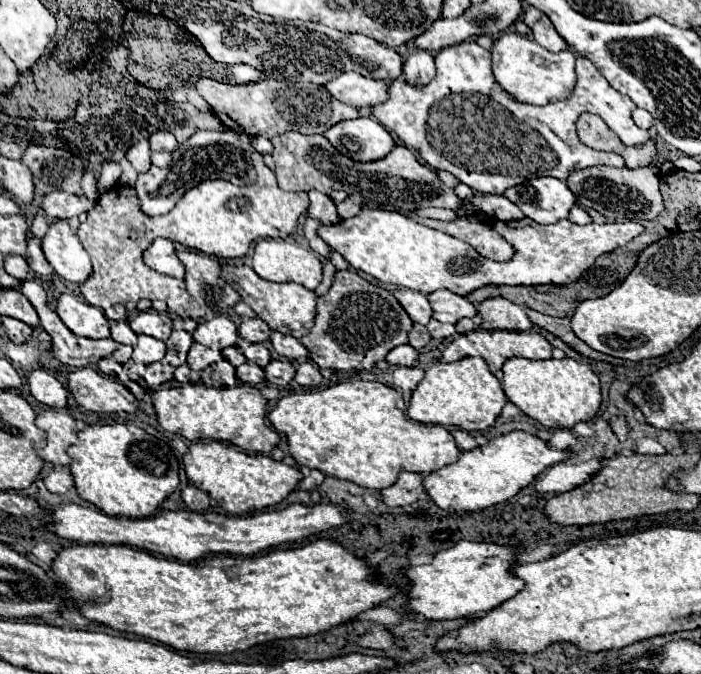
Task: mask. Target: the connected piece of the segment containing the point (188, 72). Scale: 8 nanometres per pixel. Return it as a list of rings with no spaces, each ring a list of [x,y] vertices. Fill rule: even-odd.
[[[128,11],[122,27],[124,27],[128,49],[130,49],[128,71],[138,83],[146,87],[152,87],[152,89],[186,87],[186,85],[194,85],[200,77],[230,79],[230,83],[236,83],[236,85],[266,79],[262,71],[250,65],[244,65],[244,63],[238,63],[238,65],[214,63],[194,35],[186,33],[186,29],[182,29],[176,21],[170,21],[166,17],[158,17],[152,13],[140,13],[140,11]]]

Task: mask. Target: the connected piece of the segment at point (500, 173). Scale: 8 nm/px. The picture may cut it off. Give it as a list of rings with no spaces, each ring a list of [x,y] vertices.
[[[464,41],[452,47],[444,47],[442,51],[436,53],[436,77],[426,87],[410,87],[404,79],[394,79],[390,83],[390,99],[376,105],[372,113],[386,129],[394,131],[406,147],[418,151],[422,161],[432,169],[450,171],[454,177],[458,177],[462,183],[466,183],[478,193],[504,195],[506,189],[534,177],[550,175],[564,181],[572,171],[586,169],[592,165],[624,167],[624,159],[620,155],[592,151],[580,143],[580,139],[576,137],[576,121],[582,113],[598,115],[628,147],[642,145],[650,139],[650,133],[640,129],[632,121],[632,111],[636,109],[634,101],[630,101],[630,97],[618,93],[616,89],[610,89],[608,81],[600,75],[600,71],[594,67],[590,59],[578,57],[576,73],[578,73],[578,83],[568,99],[550,103],[546,107],[534,107],[516,101],[514,97],[510,97],[510,93],[506,93],[498,85],[492,73],[490,51],[480,47],[476,41]]]

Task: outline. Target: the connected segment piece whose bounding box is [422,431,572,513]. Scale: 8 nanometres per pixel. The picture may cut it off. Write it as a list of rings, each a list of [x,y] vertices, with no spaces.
[[[512,431],[504,437],[490,439],[488,445],[476,447],[472,451],[462,451],[456,463],[428,473],[422,479],[422,487],[430,495],[430,499],[444,511],[480,511],[514,497],[522,487],[532,483],[532,479],[538,477],[546,467],[558,461],[566,461],[570,457],[570,451],[550,449],[546,441],[530,433]]]

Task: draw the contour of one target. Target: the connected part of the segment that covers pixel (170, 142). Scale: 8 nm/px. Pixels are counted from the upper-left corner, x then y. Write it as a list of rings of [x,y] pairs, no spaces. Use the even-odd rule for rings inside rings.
[[[156,131],[150,135],[150,149],[152,151],[174,151],[178,147],[176,137],[166,131]]]

